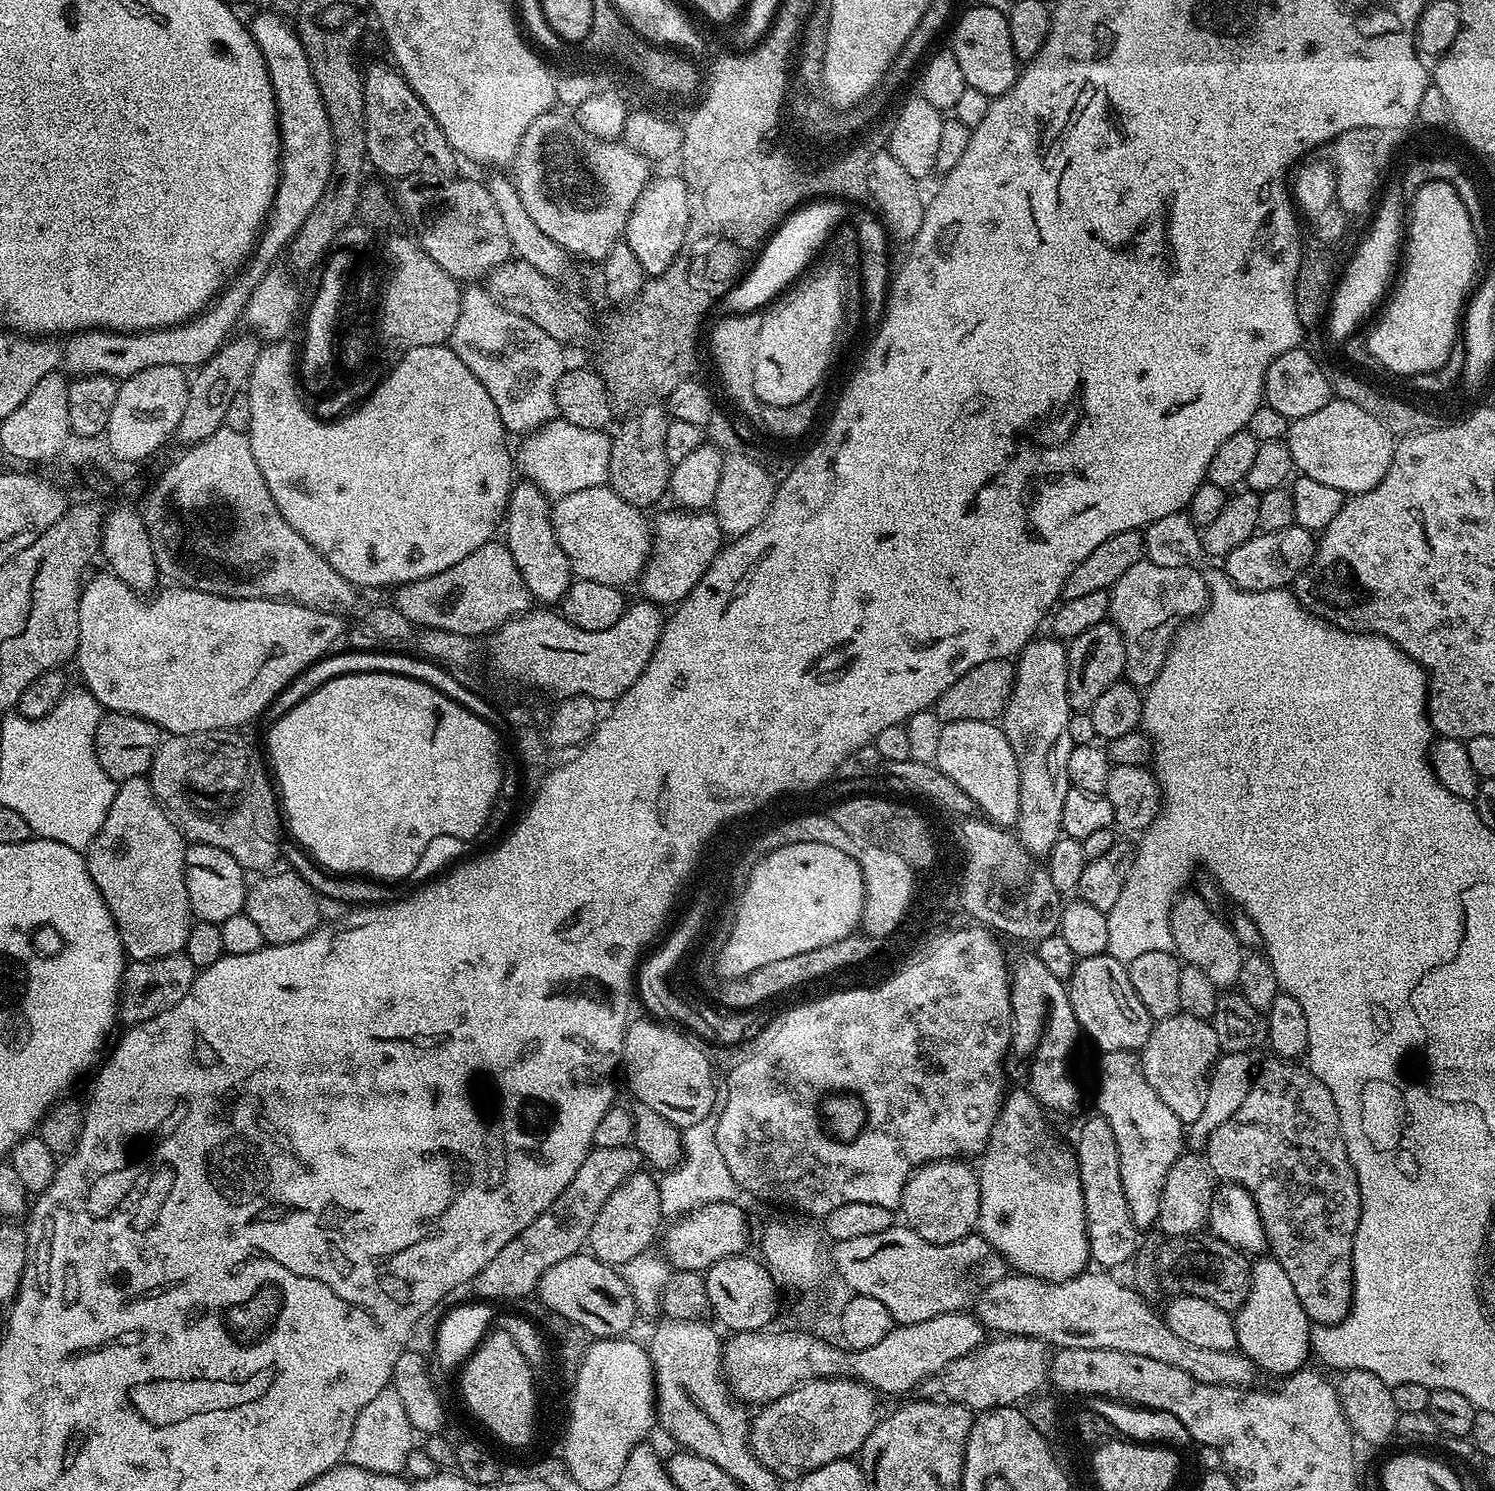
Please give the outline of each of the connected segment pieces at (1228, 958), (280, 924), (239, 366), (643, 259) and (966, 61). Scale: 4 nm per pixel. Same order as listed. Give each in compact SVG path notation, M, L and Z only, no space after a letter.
M1181 894L1172 903L1170 934L1175 955L1184 964L1198 966L1198 970L1202 970L1218 990L1228 990L1237 983L1246 952L1238 938L1234 938L1227 919L1220 915L1217 909L1206 906L1198 895Z
M283 871L261 875L257 879L260 881L253 888L251 885L247 889L244 898L243 911L248 913L248 917L258 926L258 930L262 930L268 944L298 942L310 935L322 923L319 904L321 901L317 892L297 872Z
M233 335L205 364L195 369L194 375L189 379L186 410L182 410L182 422L176 427L175 434L175 439L181 440L181 445L197 444L224 427L226 410L230 402L234 402L234 398L247 389L248 379L254 370L254 362L258 358L262 344L255 335L243 335Z
M679 175L664 176L661 180L649 179L628 219L626 242L642 265L645 277L662 274L674 262L682 246L688 225L688 195Z
M988 4L966 9L952 32L950 49L958 60L958 67L962 70L962 78L967 87L982 90L982 94L995 98L1006 94L1010 86L1014 86L1018 75L1018 61L1010 42L1008 17L1003 11L999 12Z

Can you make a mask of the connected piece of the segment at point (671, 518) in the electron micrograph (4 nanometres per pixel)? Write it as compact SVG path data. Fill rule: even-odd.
M679 506L673 509L673 512L658 513L656 520L654 516L651 521L652 553L638 581L639 595L661 606L675 606L685 600L722 547L722 533L711 511L685 510Z

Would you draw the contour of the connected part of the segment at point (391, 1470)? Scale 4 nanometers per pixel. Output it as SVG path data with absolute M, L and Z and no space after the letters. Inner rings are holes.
M394 1387L382 1389L355 1419L354 1430L347 1443L345 1461L374 1473L399 1475L404 1472L407 1458L414 1451L415 1429L403 1409L402 1398Z

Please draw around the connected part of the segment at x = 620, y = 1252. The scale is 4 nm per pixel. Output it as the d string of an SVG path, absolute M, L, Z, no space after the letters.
M637 1170L613 1190L610 1198L606 1198L602 1210L598 1210L598 1218L594 1218L594 1226L588 1235L587 1251L603 1264L629 1264L634 1258L645 1255L651 1249L648 1247L655 1242L656 1235L659 1232L661 1235L662 1217L657 1177L651 1171Z

